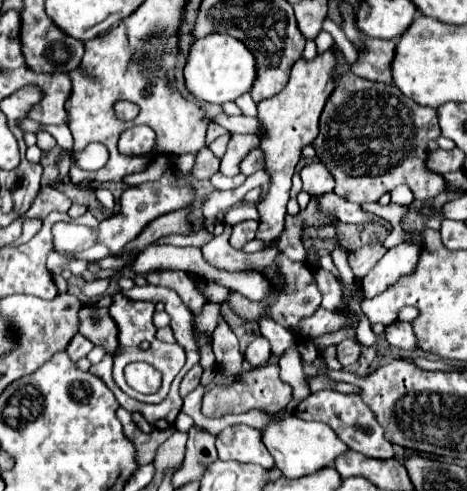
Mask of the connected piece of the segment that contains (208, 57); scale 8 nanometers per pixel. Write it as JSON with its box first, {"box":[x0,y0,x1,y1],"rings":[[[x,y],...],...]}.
{"box":[183,35,255,103],"rings":[[[209,35],[195,39],[189,49],[189,57],[183,69],[187,91],[203,103],[225,103],[235,101],[239,95],[247,93],[255,81],[253,55],[245,45],[229,35]]]}

